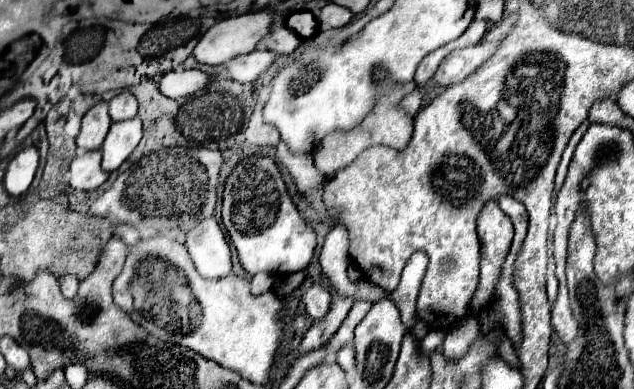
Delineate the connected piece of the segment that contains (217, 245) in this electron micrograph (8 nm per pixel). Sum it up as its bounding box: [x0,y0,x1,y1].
[185,216,231,278]

